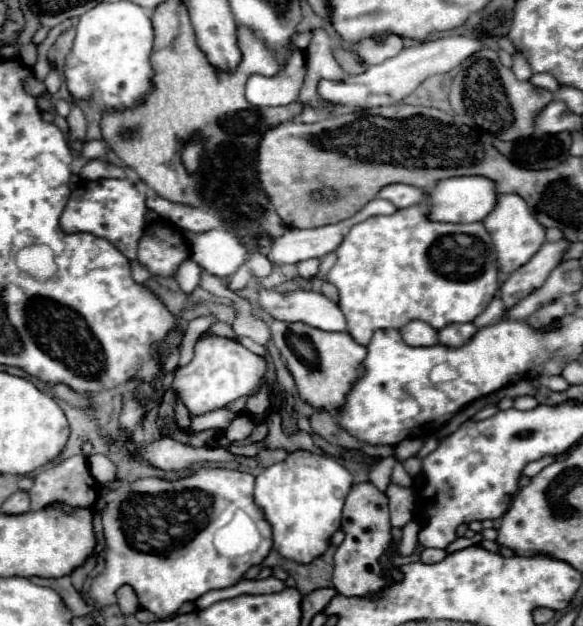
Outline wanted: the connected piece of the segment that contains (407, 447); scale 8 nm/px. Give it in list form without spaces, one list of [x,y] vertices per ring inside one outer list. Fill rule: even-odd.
[[[409,438],[407,441],[401,441],[399,445],[395,445],[395,451],[397,451],[397,459],[399,461],[405,461],[407,457],[411,455],[417,455],[422,447],[422,440],[418,438]]]

